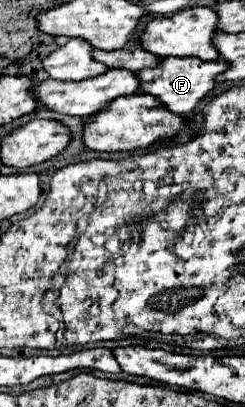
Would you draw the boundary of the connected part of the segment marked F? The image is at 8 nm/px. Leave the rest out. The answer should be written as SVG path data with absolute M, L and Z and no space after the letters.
M164 58L156 68L146 68L140 70L140 90L152 96L158 96L168 110L176 114L188 114L192 112L202 98L214 90L216 78L226 72L228 64L224 60L214 60L214 62L204 62L198 58Z

